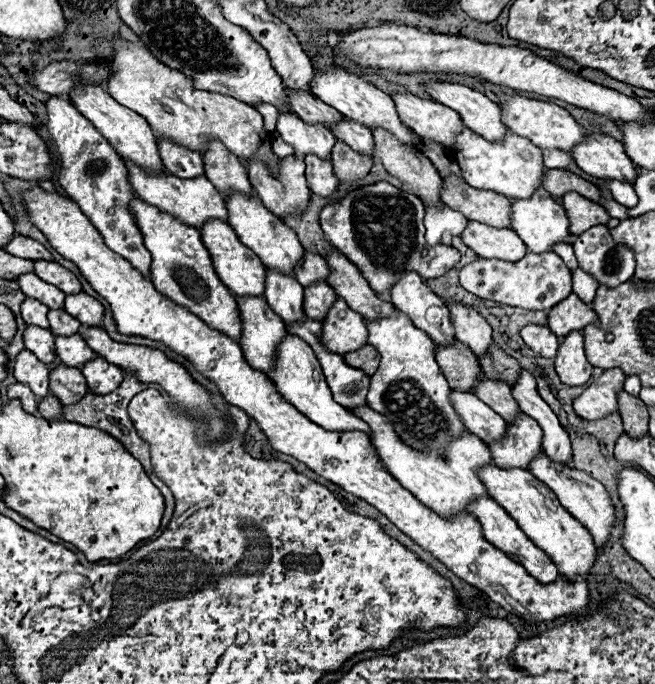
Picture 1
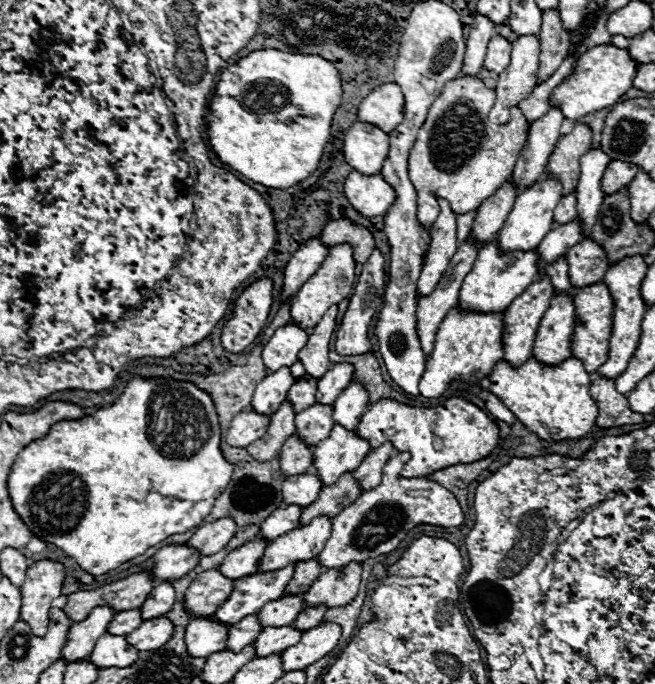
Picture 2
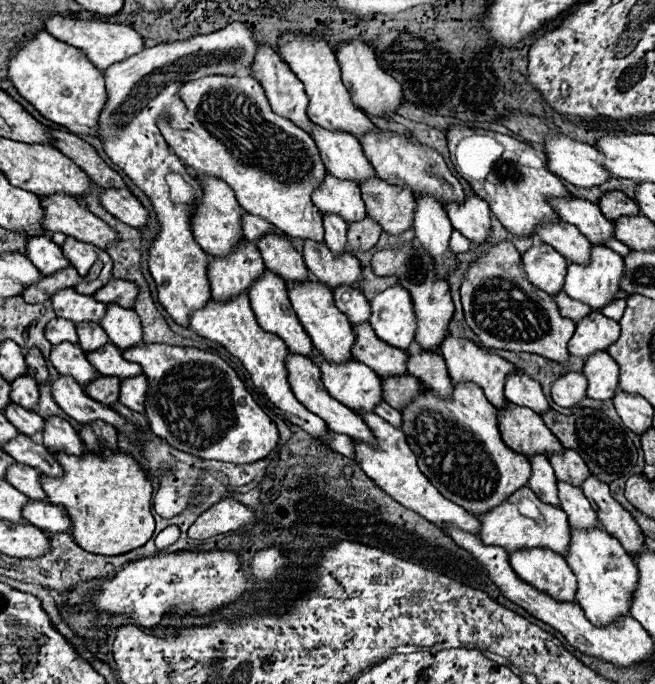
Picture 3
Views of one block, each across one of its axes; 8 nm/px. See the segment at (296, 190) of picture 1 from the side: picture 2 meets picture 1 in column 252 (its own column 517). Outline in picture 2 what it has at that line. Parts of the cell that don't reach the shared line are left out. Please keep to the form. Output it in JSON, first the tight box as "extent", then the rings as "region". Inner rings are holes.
{"extent":[510,108,564,192],"region":[[[550,108],[546,116],[530,124],[528,140],[520,152],[518,164],[514,166],[514,172],[510,180],[518,188],[518,192],[526,190],[534,182],[538,182],[544,176],[548,158],[560,138],[560,126],[564,122],[564,116],[560,110]]]}

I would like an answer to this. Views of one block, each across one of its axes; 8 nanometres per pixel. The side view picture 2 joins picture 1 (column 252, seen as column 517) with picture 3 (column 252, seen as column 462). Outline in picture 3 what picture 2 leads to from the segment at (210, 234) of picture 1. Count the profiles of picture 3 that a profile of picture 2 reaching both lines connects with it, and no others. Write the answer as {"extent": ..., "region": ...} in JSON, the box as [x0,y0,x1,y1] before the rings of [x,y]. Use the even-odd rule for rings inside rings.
{"extent":[248,272,312,356],"region":[[[262,272],[262,278],[256,278],[250,288],[248,288],[248,298],[250,298],[250,304],[252,304],[252,310],[260,322],[260,326],[264,330],[268,330],[270,334],[276,334],[278,338],[282,338],[286,342],[286,346],[294,352],[300,352],[300,354],[306,354],[310,356],[312,354],[312,340],[310,336],[304,332],[302,324],[298,322],[296,318],[296,312],[292,310],[292,304],[288,300],[288,292],[286,292],[286,284],[280,276],[274,276],[272,272]]]}

